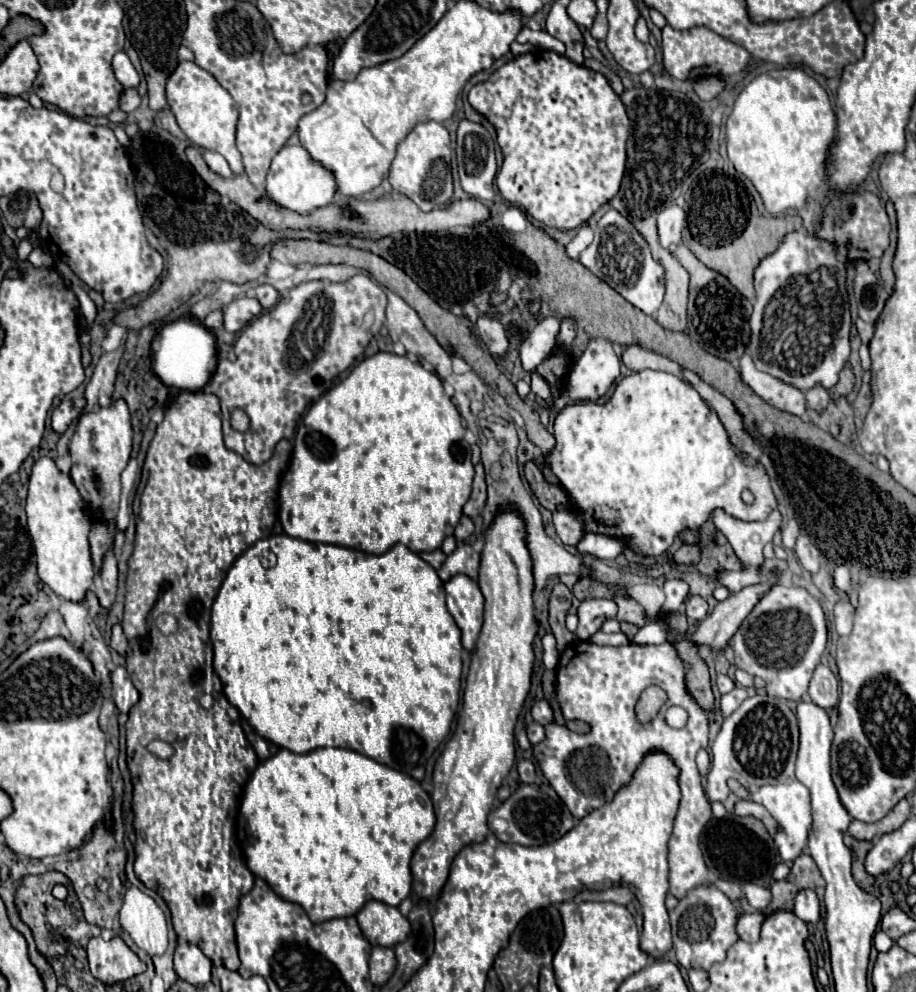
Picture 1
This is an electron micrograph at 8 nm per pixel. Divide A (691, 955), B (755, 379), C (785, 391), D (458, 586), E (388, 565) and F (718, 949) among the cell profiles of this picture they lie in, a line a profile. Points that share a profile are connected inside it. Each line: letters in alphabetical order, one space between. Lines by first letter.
A F
B C
D
E

